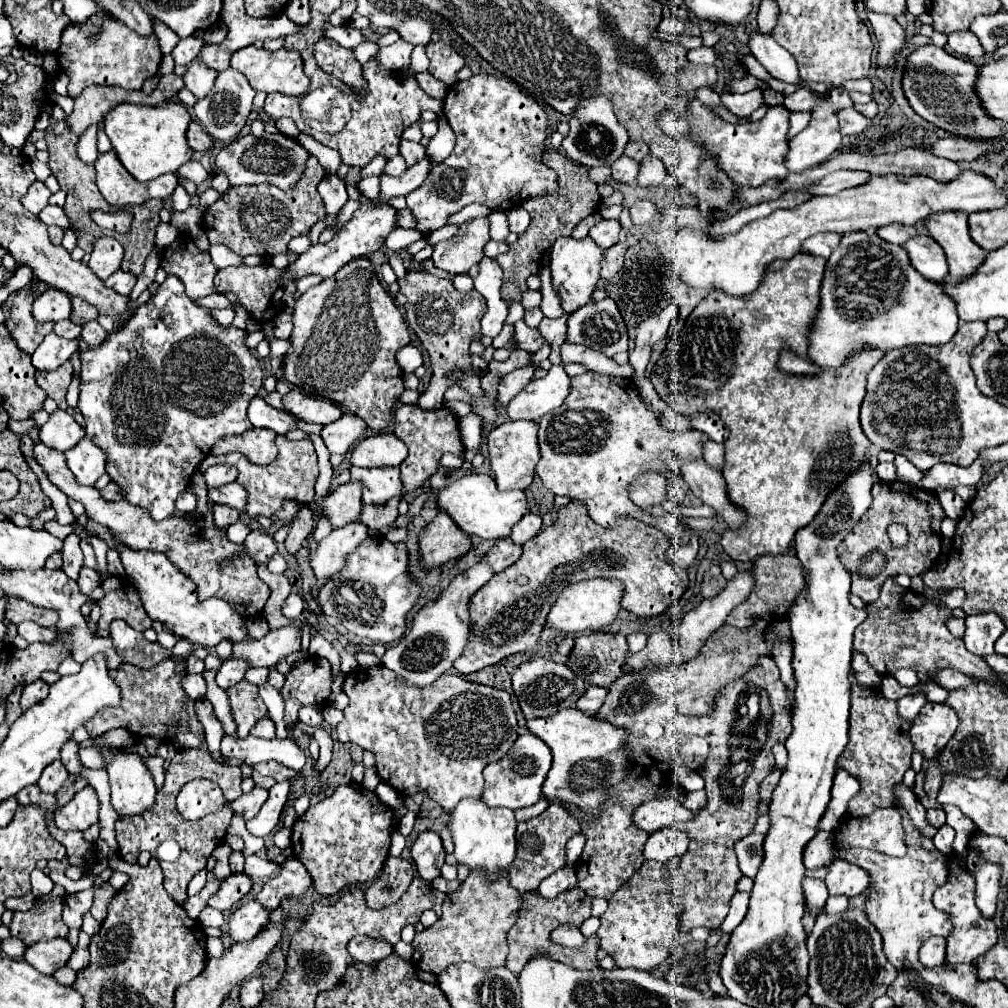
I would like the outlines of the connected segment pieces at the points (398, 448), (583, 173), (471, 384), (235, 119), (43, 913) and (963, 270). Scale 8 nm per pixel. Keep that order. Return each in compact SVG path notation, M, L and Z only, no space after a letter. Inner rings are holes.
M377 434L357 442L349 462L361 468L397 468L407 458L407 446L395 434Z
M545 152L543 154L543 162L553 168L559 174L559 190L551 196L541 196L541 198L529 198L527 202L523 202L523 208L531 214L531 224L529 228L519 236L519 240L515 244L511 244L511 250L507 254L497 256L495 260L499 262L501 270L503 270L503 286L501 286L501 294L507 302L507 306L511 306L513 302L521 302L523 292L527 292L527 278L531 274L535 274L535 262L541 258L541 254L545 250L549 250L555 242L555 238L559 236L569 236L575 226L587 218L589 214L595 212L597 204L601 204L601 196L597 192L597 186L589 180L587 172L589 168L575 164L573 160L561 156L559 152Z
M407 272L407 276L401 278L397 284L401 286L401 292L407 296L405 318L407 318L409 326L413 328L413 332L419 336L421 346L431 356L433 378L429 382L427 392L421 394L417 404L423 410L439 408L443 404L445 390L449 386L455 386L455 384L465 388L475 398L485 398L485 390L481 388L479 376L473 374L471 352L469 352L469 344L471 344L473 336L477 336L479 330L481 330L479 320L481 320L481 316L487 310L485 298L479 292L475 292L475 290L469 292L469 294L463 294L463 292L453 288L451 280L437 278L437 276L427 274L427 272ZM451 372L463 372L465 376L461 380L453 382L449 378Z
M229 68L219 72L217 82L213 86L213 90L199 100L193 106L195 118L199 120L199 124L215 138L215 140L223 140L223 142L231 142L235 140L235 136L241 132L241 128L245 126L249 112L253 108L253 98L255 98L255 90L249 86L249 82L245 80L243 74L239 74L237 70Z
M55 886L53 892L41 896L31 910L23 914L15 912L13 922L9 926L11 936L19 936L21 940L25 940L25 944L35 944L43 938L51 940L67 936L69 928L61 920L63 898L65 890L61 886Z
M939 212L925 220L929 234L941 244L949 262L947 282L959 284L979 270L979 264L987 258L987 250L979 248L969 236L967 212Z

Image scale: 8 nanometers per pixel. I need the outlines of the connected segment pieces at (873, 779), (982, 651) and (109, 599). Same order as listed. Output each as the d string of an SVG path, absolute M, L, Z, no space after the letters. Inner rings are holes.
M853 684L851 688L851 716L849 716L849 744L839 756L841 768L845 768L849 774L859 778L861 782L861 792L851 800L849 804L849 816L869 816L877 808L887 808L887 806L897 806L893 788L903 780L905 770L911 766L911 736L907 736L911 726L907 726L903 720L897 716L897 704L893 700L885 700L881 690L877 688L865 688L861 684Z
M983 612L975 616L967 616L967 630L965 630L965 646L969 652L977 656L993 654L995 640L1007 630L1003 620L995 616L995 612Z
M111 576L103 582L105 598L101 604L101 620L99 628L107 630L109 624L117 618L125 620L131 628L143 632L151 628L151 618L143 612L143 604L139 604L139 594L135 592L133 582L127 576Z

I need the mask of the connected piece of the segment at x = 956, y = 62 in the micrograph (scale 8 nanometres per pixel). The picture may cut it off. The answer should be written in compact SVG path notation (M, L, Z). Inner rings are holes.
M923 46L917 48L909 58L905 66L903 76L903 90L911 104L911 108L925 118L927 122L935 124L937 128L947 130L953 136L959 138L973 138L973 140L995 140L1003 138L1003 122L987 116L987 110L983 108L977 92L975 92L975 80L979 78L979 66L975 66L969 60L957 58L943 48L937 46Z

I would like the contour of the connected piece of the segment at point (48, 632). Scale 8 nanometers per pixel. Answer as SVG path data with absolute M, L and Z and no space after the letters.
M31 620L19 624L19 626L17 626L17 634L19 634L21 638L25 638L29 644L36 642L51 643L55 641L55 630L43 628L43 626L39 626L39 624L31 622Z

